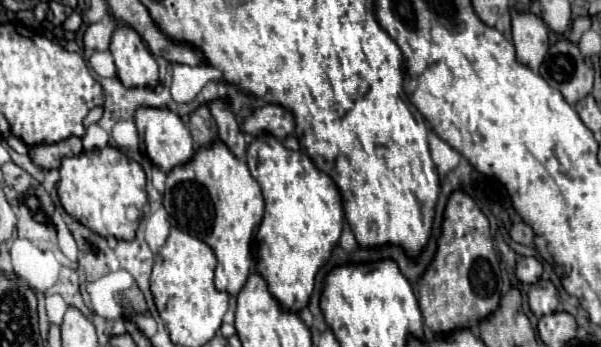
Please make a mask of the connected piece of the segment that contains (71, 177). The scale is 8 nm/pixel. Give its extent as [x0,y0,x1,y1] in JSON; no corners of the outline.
[57,146,147,240]

